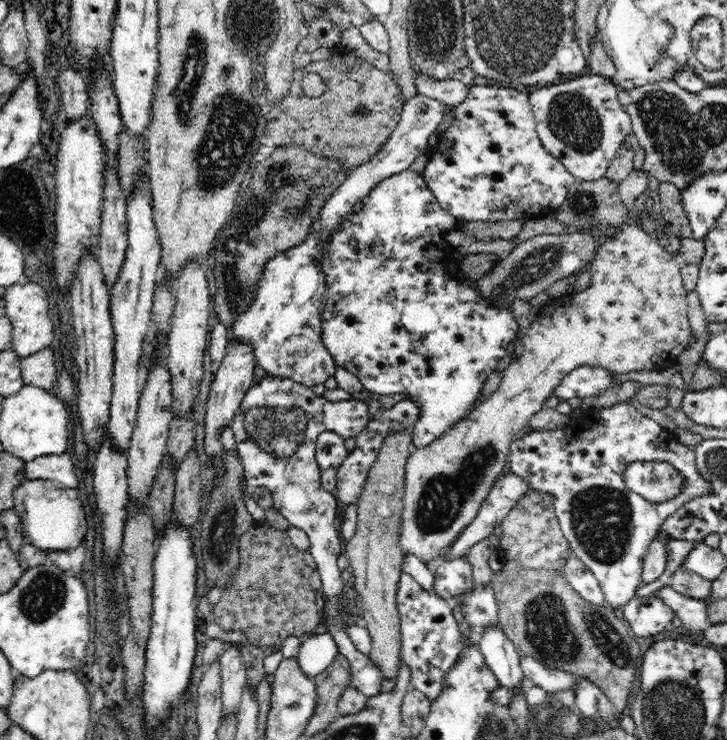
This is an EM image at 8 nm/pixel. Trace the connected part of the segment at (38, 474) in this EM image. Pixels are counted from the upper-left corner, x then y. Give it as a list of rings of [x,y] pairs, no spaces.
[[[68,452],[39,456],[24,464],[26,480],[53,481],[57,486],[74,489],[78,486],[78,476],[72,456]]]

